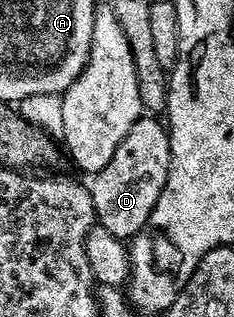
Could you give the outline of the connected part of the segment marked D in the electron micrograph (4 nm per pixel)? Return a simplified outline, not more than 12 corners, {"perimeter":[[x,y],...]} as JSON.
{"perimeter":[[141,117],[91,176],[96,221],[131,240],[170,169],[168,128]]}

